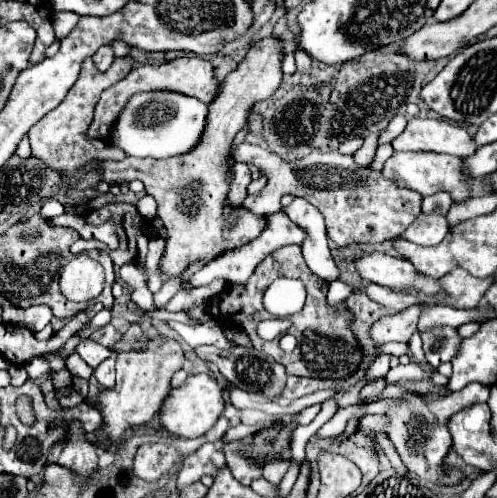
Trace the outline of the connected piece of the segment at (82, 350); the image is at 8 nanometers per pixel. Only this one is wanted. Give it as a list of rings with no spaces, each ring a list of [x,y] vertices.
[[[80,339],[76,351],[90,367],[98,367],[110,355],[108,347],[102,347],[100,343],[96,343],[92,339]]]

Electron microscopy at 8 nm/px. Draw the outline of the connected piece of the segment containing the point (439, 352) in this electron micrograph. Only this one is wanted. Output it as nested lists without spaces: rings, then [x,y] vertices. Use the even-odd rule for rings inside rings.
[[[436,327],[430,329],[426,333],[422,333],[422,341],[424,341],[424,353],[426,359],[438,367],[440,363],[450,361],[460,345],[460,339],[456,335],[456,329],[452,327]]]

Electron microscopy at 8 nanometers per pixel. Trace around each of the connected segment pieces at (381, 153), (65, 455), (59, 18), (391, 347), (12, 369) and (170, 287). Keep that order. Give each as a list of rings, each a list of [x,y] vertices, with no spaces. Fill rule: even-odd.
[[[385,143],[380,145],[376,151],[376,155],[374,160],[370,165],[368,165],[368,169],[370,171],[381,171],[383,168],[384,163],[387,161],[388,158],[392,156],[394,152],[391,143]]]
[[[68,423],[68,433],[70,437],[66,439],[66,445],[58,463],[80,475],[88,475],[96,471],[98,469],[96,447],[90,441],[86,441],[86,437],[82,437],[82,429],[78,429],[78,425]]]
[[[58,11],[54,13],[54,31],[56,31],[56,37],[66,37],[70,33],[70,29],[74,29],[74,25],[78,25],[80,21],[80,15],[76,13],[70,13],[70,11]]]
[[[386,343],[386,345],[380,345],[378,347],[378,356],[382,353],[388,353],[392,356],[401,356],[404,353],[408,353],[408,343]]]
[[[10,365],[10,367],[8,367],[8,373],[10,373],[10,377],[12,377],[12,385],[14,385],[14,387],[20,387],[20,385],[28,379],[26,369],[24,369],[22,365]]]
[[[170,277],[170,279],[162,285],[162,289],[154,295],[154,303],[156,303],[158,309],[164,309],[166,303],[180,291],[180,287],[182,287],[180,281],[182,281],[180,277],[178,277],[178,279],[176,279],[176,277]]]

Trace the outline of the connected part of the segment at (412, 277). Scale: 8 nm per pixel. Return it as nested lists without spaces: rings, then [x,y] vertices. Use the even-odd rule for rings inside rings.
[[[364,251],[354,257],[354,265],[362,279],[378,283],[388,289],[416,287],[424,295],[434,295],[440,291],[440,287],[434,279],[418,275],[416,269],[408,261],[396,259],[382,251]]]

